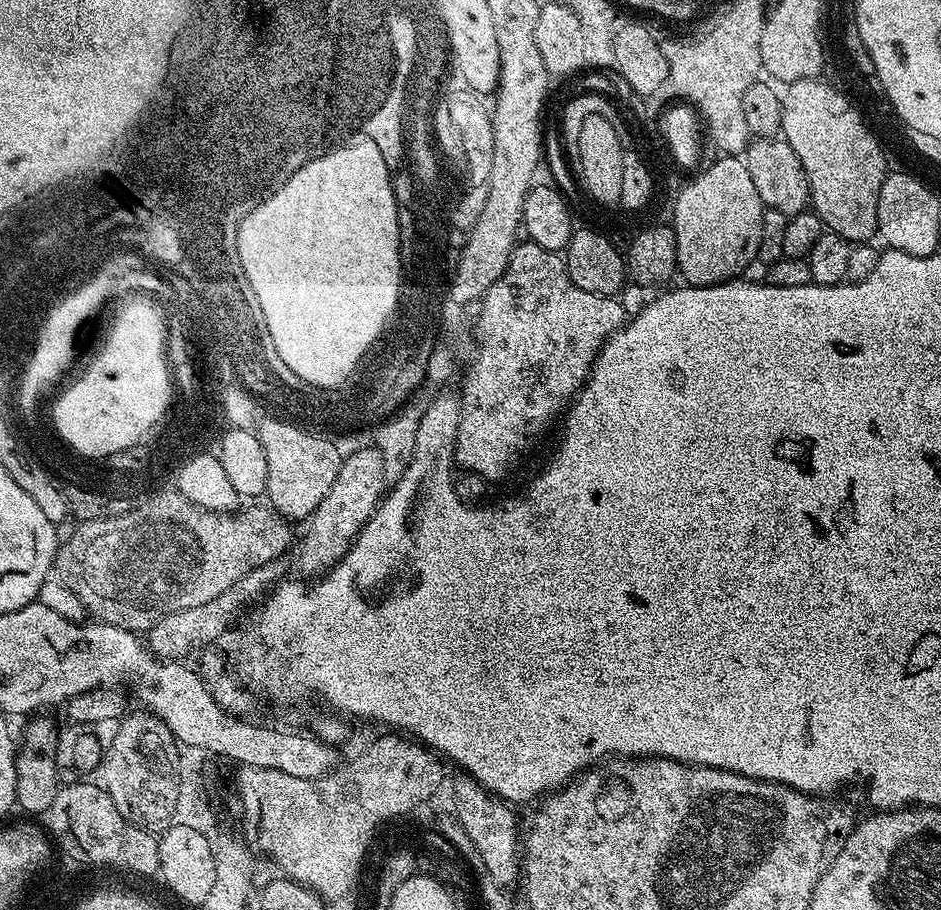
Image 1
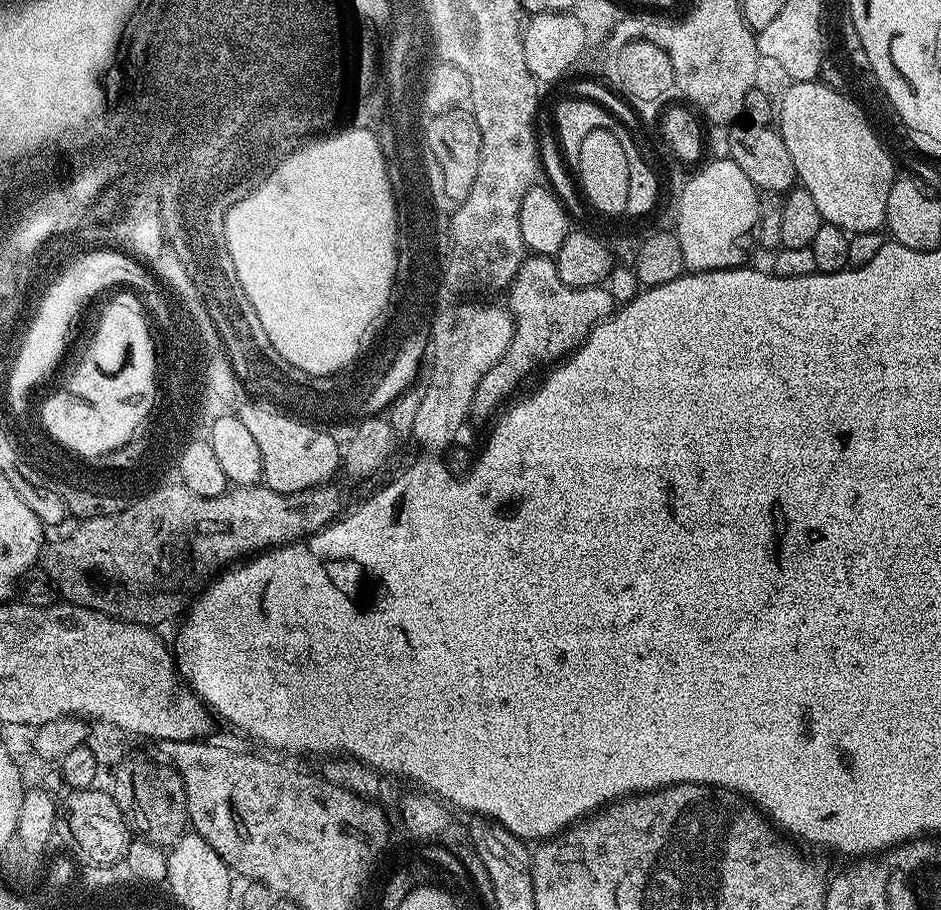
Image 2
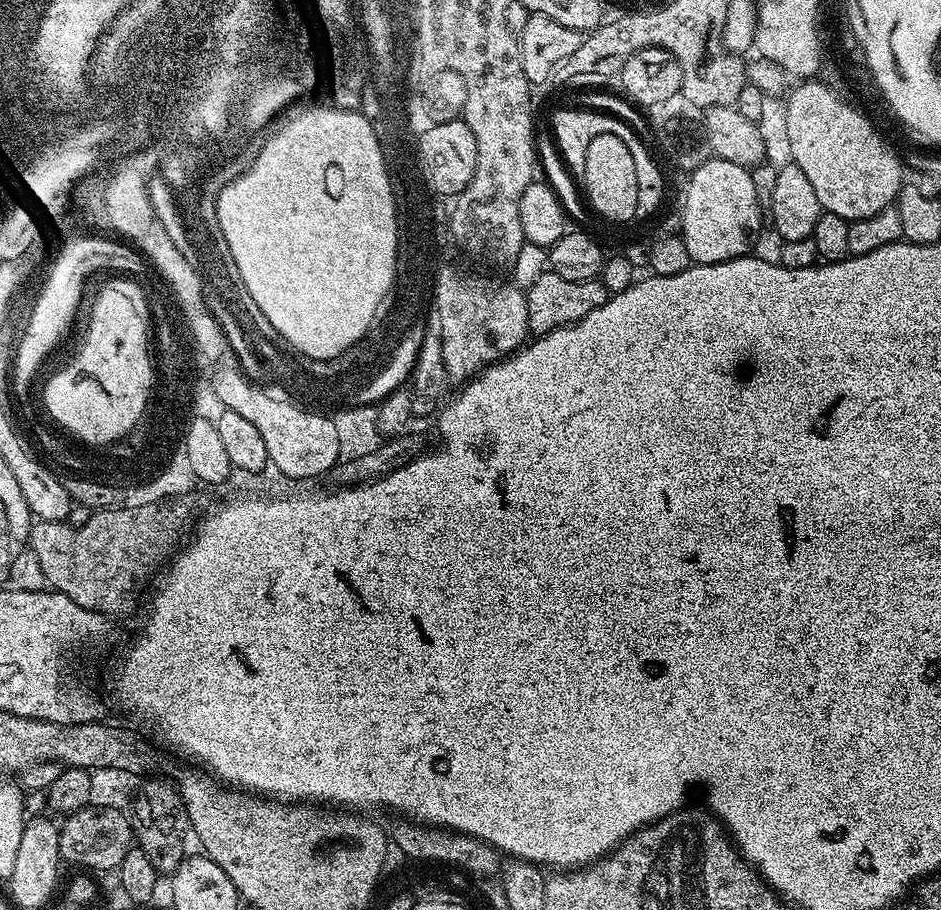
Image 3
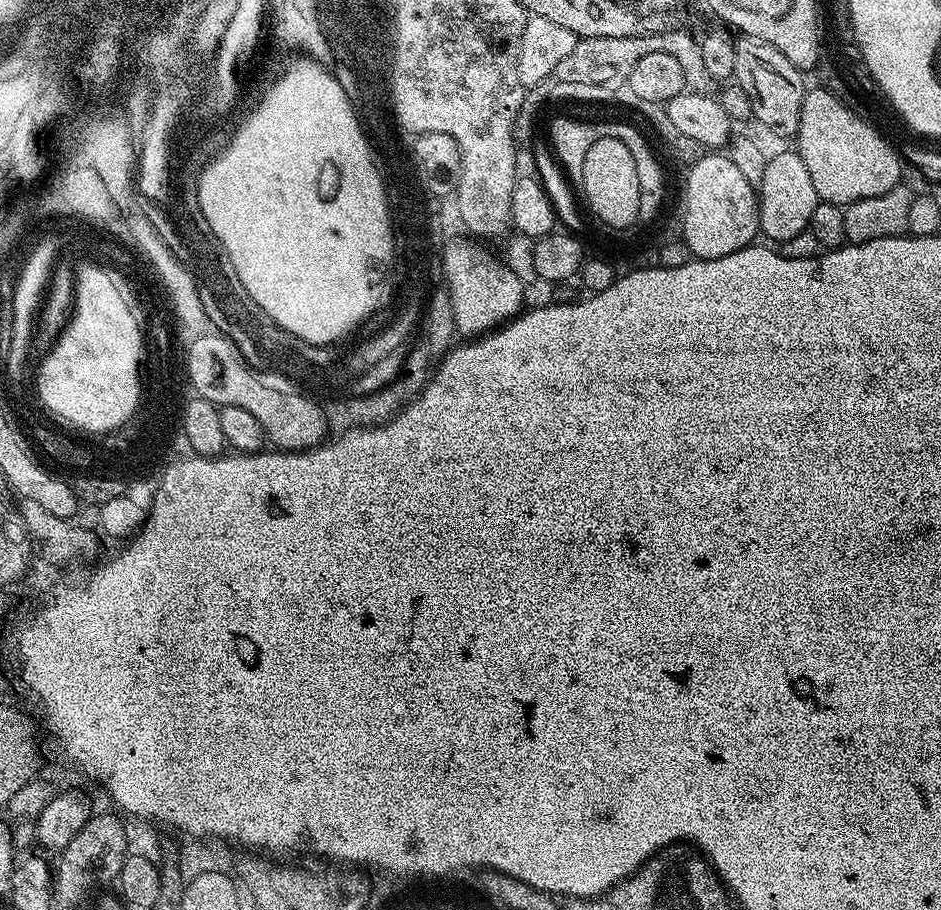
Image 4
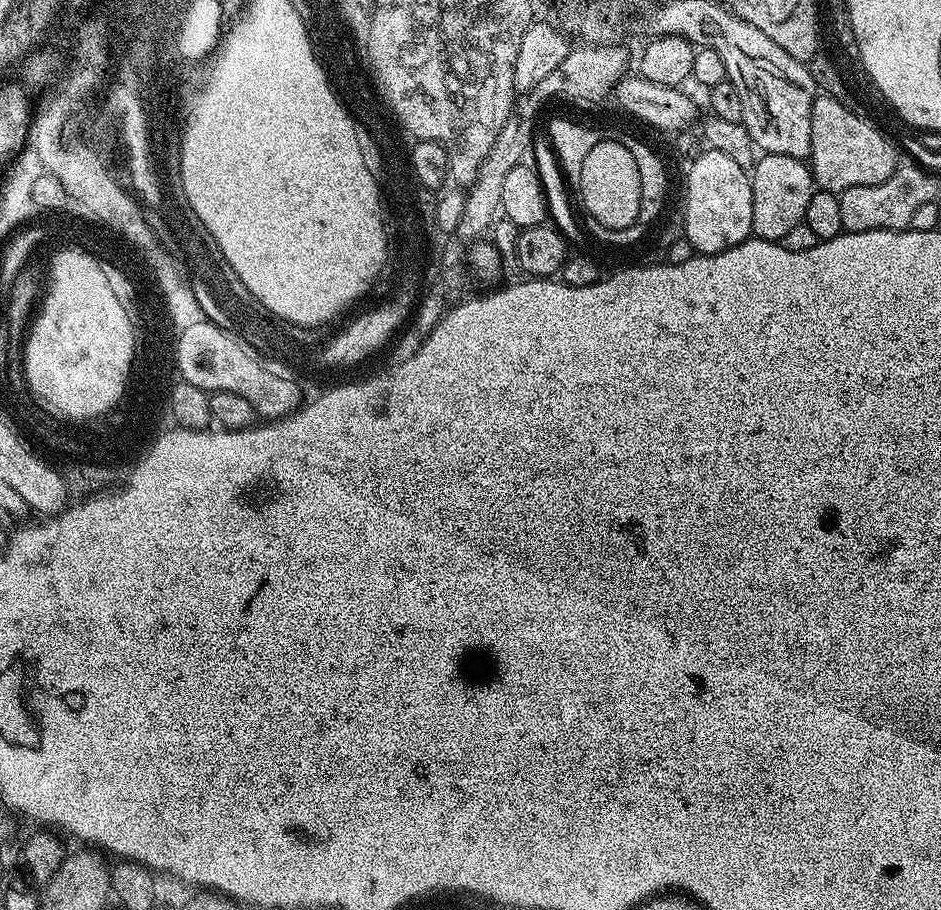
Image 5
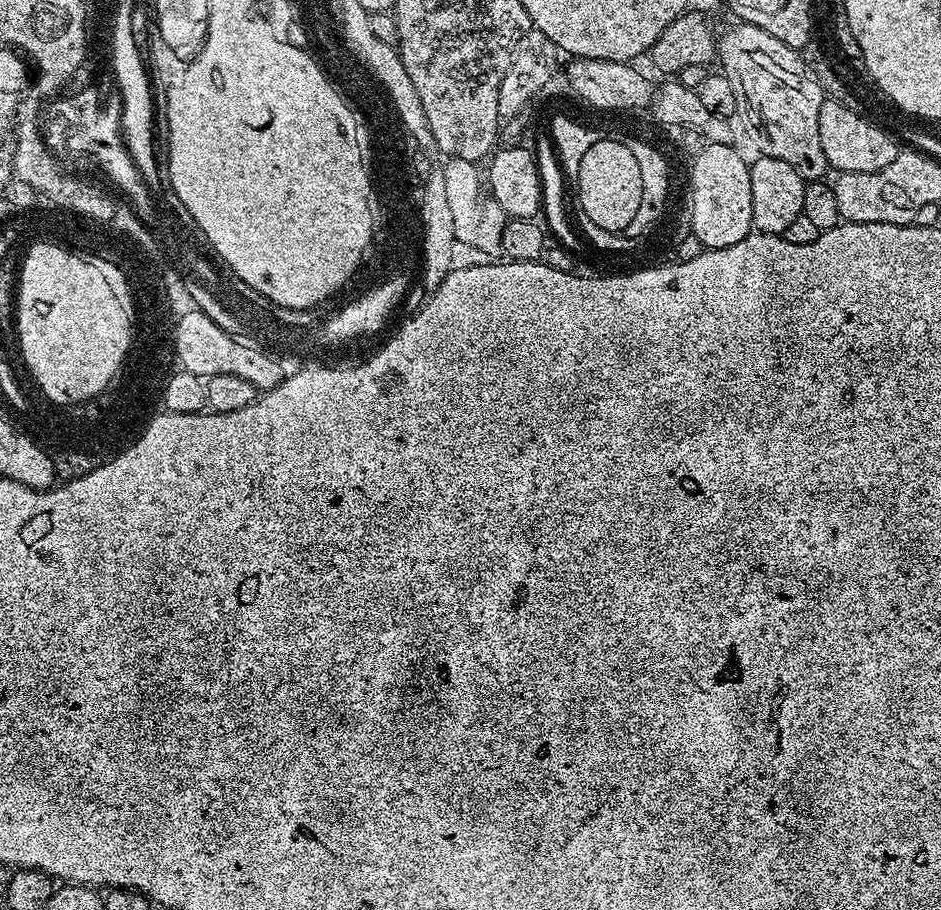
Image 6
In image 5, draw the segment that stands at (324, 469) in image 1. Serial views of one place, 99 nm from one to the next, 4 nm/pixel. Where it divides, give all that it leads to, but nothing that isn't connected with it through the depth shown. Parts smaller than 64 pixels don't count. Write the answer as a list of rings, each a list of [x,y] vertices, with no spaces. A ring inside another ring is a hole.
[[[203,318],[196,320],[178,335],[177,345],[183,350],[184,357],[180,359],[175,371],[183,383],[198,386],[198,390],[209,394],[239,394],[246,398],[246,402],[250,402],[250,406],[254,406],[257,417],[268,422],[281,419],[295,411],[296,389],[285,373],[264,368],[265,361],[259,355],[253,354],[236,337],[222,331],[210,321]]]

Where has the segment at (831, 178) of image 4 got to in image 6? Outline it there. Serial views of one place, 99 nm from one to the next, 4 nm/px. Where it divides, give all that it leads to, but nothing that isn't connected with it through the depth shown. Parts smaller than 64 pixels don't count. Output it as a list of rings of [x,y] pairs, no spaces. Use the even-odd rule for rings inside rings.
[[[825,99],[822,110],[818,110],[818,138],[822,138],[822,154],[826,154],[829,169],[841,172],[873,172],[890,166],[898,151],[896,140],[887,127],[873,124],[871,120],[854,114],[837,100]]]

